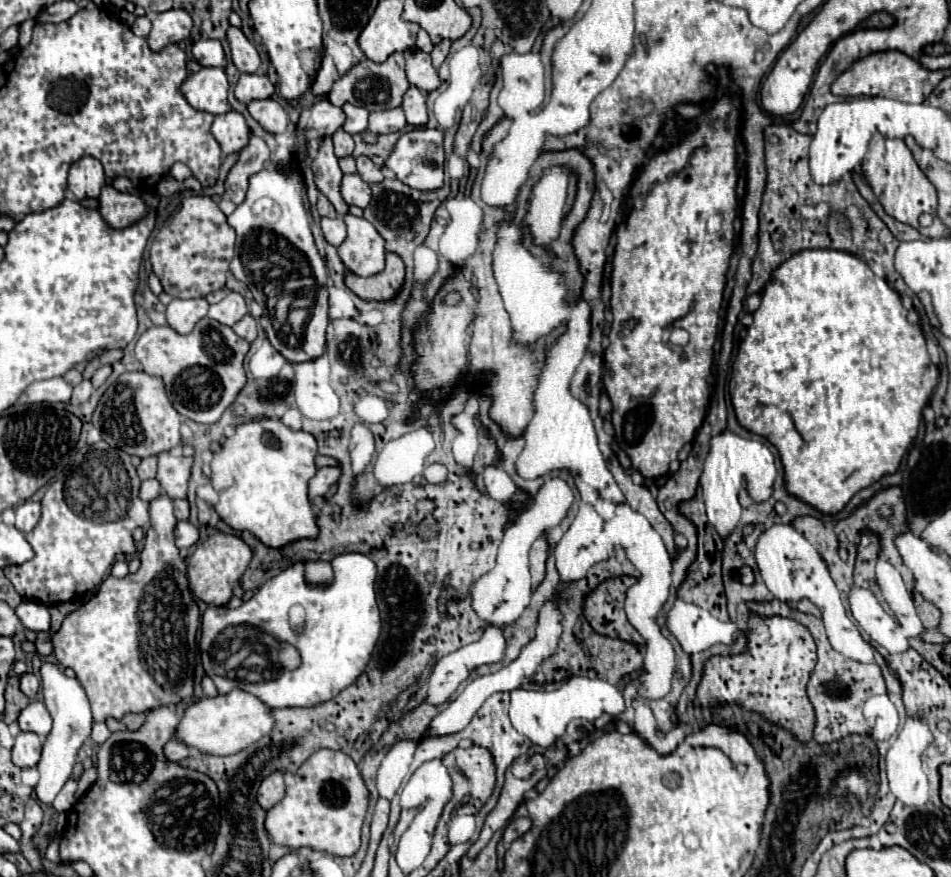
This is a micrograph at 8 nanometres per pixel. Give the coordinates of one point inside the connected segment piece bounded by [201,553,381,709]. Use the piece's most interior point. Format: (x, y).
(338, 642)

